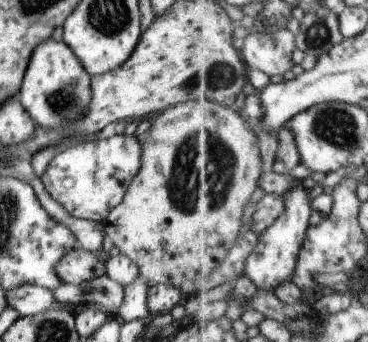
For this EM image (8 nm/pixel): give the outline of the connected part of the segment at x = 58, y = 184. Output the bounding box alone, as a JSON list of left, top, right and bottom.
[41,134,141,223]

